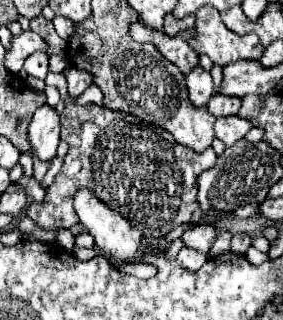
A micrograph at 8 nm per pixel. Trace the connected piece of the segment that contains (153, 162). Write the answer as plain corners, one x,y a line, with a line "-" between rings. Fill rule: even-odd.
68,103
64,107
60,139
70,145
64,165
46,191
44,201
32,201
26,211
26,215
42,229
70,229
78,225
74,195
78,189
90,189
102,203
124,215
124,219
128,219
132,227
138,227
138,231
142,231
142,235
148,239
164,237
182,223
200,223
202,219
208,219
208,223
218,231
210,257
230,251
230,227
234,225
236,215
232,211
218,209
202,211
196,203
196,179
202,171
214,167
218,157
212,147
208,147
204,153
190,151
188,147
178,145
162,127
142,123
134,115
124,115
92,103

